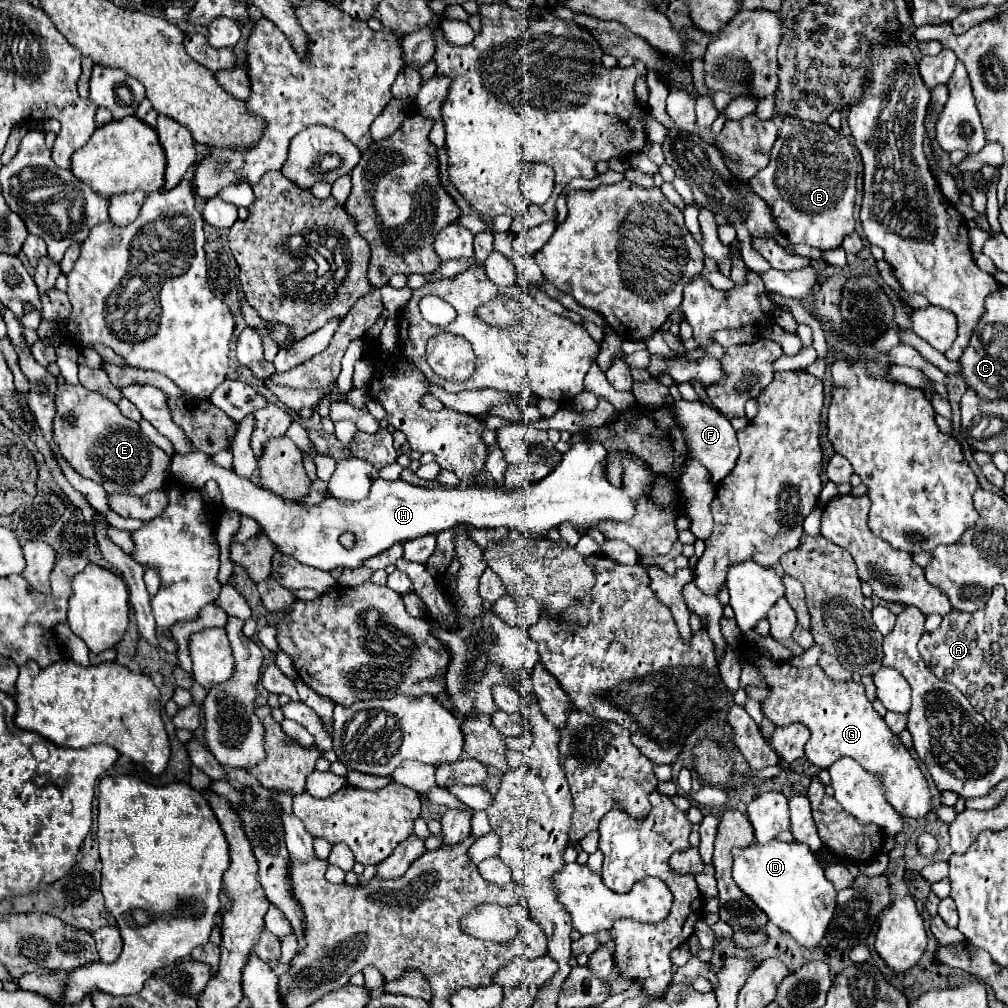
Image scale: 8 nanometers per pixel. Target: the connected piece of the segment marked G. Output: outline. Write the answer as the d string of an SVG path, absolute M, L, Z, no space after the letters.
M742 638L740 656L744 662L756 666L756 670L764 676L770 696L762 700L762 712L774 726L788 726L792 722L802 722L810 730L810 740L804 746L804 758L818 766L832 766L840 756L854 758L864 770L880 776L884 786L886 802L906 818L924 818L932 812L928 782L922 776L918 762L910 756L908 748L904 748L898 740L898 734L890 732L882 716L878 716L872 704L866 700L864 686L860 682L840 680L832 682L822 668L796 668L788 662L774 662L768 650L758 650L758 646L748 646Z

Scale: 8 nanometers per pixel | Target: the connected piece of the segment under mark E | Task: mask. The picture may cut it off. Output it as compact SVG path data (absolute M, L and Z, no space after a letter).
M58 384L56 416L52 420L52 436L64 460L84 478L98 482L108 492L148 494L160 490L168 478L170 456L154 444L146 444L138 422L126 418L120 408L82 384Z

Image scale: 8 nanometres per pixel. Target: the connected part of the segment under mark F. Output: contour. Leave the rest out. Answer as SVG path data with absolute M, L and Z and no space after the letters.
M688 400L676 402L676 414L680 414L680 426L684 426L684 436L688 438L690 458L706 466L712 476L712 482L720 484L736 466L738 454L740 454L736 430L732 428L730 420L726 420L716 408L702 404L700 400L698 402L688 402Z

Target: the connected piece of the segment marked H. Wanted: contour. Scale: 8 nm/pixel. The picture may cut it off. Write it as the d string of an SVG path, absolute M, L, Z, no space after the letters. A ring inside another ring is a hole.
M580 426L578 434L582 436L570 450L564 454L560 464L542 478L540 482L520 488L506 490L496 486L494 490L460 486L460 488L420 488L404 480L386 482L376 478L372 482L370 494L364 502L340 502L336 498L324 498L316 506L298 506L288 502L268 490L260 490L252 480L238 476L234 470L220 468L212 462L210 456L192 450L188 454L172 456L172 476L182 484L202 488L208 480L216 480L222 492L222 504L228 510L238 512L240 516L250 516L260 524L260 530L274 542L274 546L298 562L318 568L318 570L336 570L336 568L358 568L364 560L388 550L396 542L406 542L408 538L420 538L430 532L442 532L456 528L460 524L472 528L516 528L520 532L542 534L552 528L558 528L564 520L574 522L582 530L600 520L628 520L634 514L634 498L648 494L652 488L652 476L642 462L628 458L624 462L626 474L622 486L612 486L604 474L604 446L592 440L590 426ZM352 532L356 536L354 548L344 548L340 536Z

